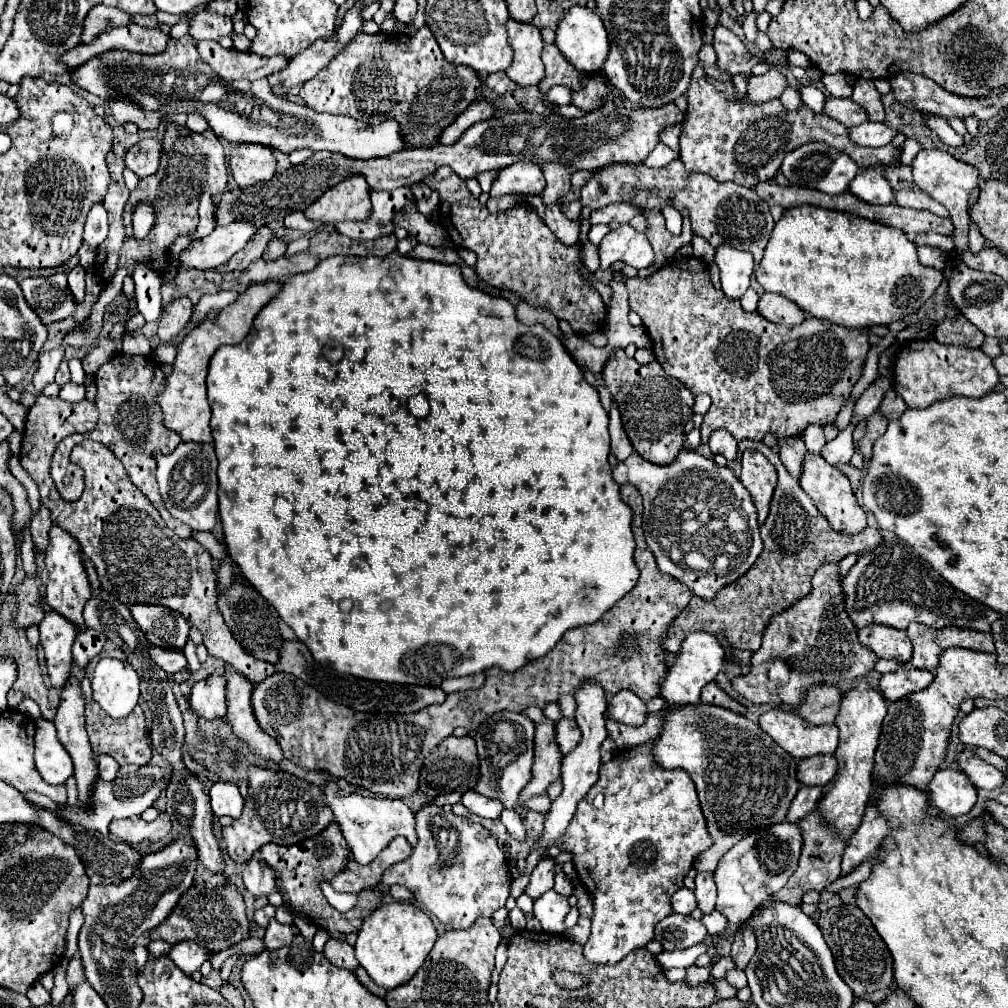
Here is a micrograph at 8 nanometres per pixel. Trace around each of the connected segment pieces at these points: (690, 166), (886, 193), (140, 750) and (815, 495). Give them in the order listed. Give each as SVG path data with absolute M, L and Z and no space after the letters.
M703 64L693 70L691 86L687 92L689 110L681 128L681 160L687 170L703 172L719 182L739 182L743 186L755 186L759 180L771 180L779 170L783 156L793 148L807 142L825 142L841 152L847 152L859 166L869 164L889 164L899 160L899 150L891 144L881 148L863 148L847 138L847 128L829 120L825 114L817 114L807 106L797 112L789 112L779 100L769 100L765 104L745 104L741 100L727 100L719 90L707 82Z
M859 172L849 184L851 194L869 202L869 204L891 204L893 188L881 172Z
M91 702L91 704L85 706L85 728L87 728L89 742L91 742L95 756L109 754L121 766L125 766L125 764L139 764L141 766L141 764L147 764L151 760L151 744L149 744L149 738L147 738L145 716L143 716L141 706L135 706L135 710L129 716L115 720L99 704Z
M807 454L805 456L805 464L803 464L803 474L799 480L801 488L809 494L809 498L813 500L813 504L819 508L819 512L827 518L827 522L837 530L837 532L845 532L845 534L861 534L867 528L867 516L865 510L857 504L857 498L851 490L851 484L847 480L847 476L837 468L831 466L823 456L813 456Z

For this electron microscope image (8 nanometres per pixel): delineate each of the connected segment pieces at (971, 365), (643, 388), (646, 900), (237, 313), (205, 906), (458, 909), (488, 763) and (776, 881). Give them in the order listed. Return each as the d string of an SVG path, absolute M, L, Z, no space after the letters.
M935 338L905 342L893 366L893 388L909 408L925 408L947 396L985 396L999 386L999 378L993 360L981 348L941 344Z
M623 350L609 356L603 368L603 380L613 394L613 400L619 402L623 428L635 452L653 464L671 464L683 448L685 424L693 414L693 392L679 380L665 376L665 370L657 360L639 364L635 358L627 358Z
M645 742L637 748L631 748L631 750L623 750L619 756L615 756L613 760L601 764L601 770L599 770L599 780L597 784L589 790L589 794L579 802L577 806L577 812L565 832L563 838L557 840L559 846L563 846L563 850L567 852L573 852L573 864L575 864L575 870L579 874L579 880L581 884L585 886L585 890L593 896L593 906L595 906L595 912L593 912L593 920L591 920L591 936L587 940L587 944L583 946L585 948L585 958L589 962L595 962L595 964L617 964L619 960L623 960L631 950L635 948L643 948L649 940L653 940L653 930L655 930L655 924L659 920L663 920L665 916L673 914L673 908L671 908L671 896L673 892L677 892L681 886L683 886L683 878L685 874L689 872L689 868L693 866L695 858L711 846L711 838L707 834L707 828L705 828L705 818L701 814L701 806L699 806L699 798L697 798L697 792L693 788L693 780L689 780L689 774L685 770L665 770L661 768L655 760L653 760L653 742Z
M263 282L263 284L253 284L249 286L239 298L225 306L219 316L209 322L205 320L199 328L191 330L183 342L177 346L177 360L173 364L173 372L167 376L167 388L157 396L157 402L163 408L163 424L169 430L175 430L181 434L181 440L187 442L213 442L209 420L211 420L211 408L207 402L207 372L209 372L209 360L217 352L219 346L223 344L239 344L251 330L255 316L261 312L263 306L267 306L283 288L283 282Z
M217 884L215 888L191 886L171 912L171 916L151 930L151 940L165 940L177 944L181 940L197 940L197 944L209 948L211 952L225 950L241 940L249 938L249 922L245 918L245 904L239 890L231 884Z
M425 806L417 810L417 834L419 842L413 854L389 866L379 886L401 884L409 888L415 900L439 918L451 930L467 930L479 916L491 916L505 906L509 898L511 874L505 854L499 850L495 836L481 824L443 812L439 806Z
M499 712L481 724L475 734L479 760L481 760L481 778L475 786L475 792L497 798L503 802L505 808L513 808L517 802L519 792L531 778L531 764L533 764L533 736L535 724L519 712Z
M773 824L761 832L753 832L739 840L725 856L719 860L715 868L715 882L717 882L717 910L727 916L728 927L716 938L716 945L720 940L732 937L737 931L737 924L747 920L757 904L769 900L773 892L781 890L789 876L797 870L797 860L801 852L801 832L797 824Z

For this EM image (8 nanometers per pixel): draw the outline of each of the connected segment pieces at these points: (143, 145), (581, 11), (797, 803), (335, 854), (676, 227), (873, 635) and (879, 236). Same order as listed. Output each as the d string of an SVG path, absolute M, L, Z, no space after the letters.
M139 140L125 156L125 164L133 170L139 178L151 176L157 172L161 156L161 142L159 140Z
M573 6L569 8L569 12L565 14L565 18L561 20L561 24L557 26L557 38L555 38L555 46L561 50L561 54L577 68L583 72L595 72L603 66L605 56L609 56L609 36L607 30L603 26L603 22L599 20L599 16L587 8L587 6Z
M801 786L793 804L791 804L791 808L789 808L789 812L787 812L787 816L785 816L785 820L787 822L801 820L805 814L809 814L817 806L821 796L823 796L823 788L805 788L805 786Z
M331 824L321 834L307 838L299 844L293 844L293 846L265 844L259 852L261 852L261 858L281 874L281 890L285 890L285 900L291 906L291 910L299 908L305 916L309 916L317 926L325 928L329 934L333 934L333 932L343 932L343 934L357 932L361 926L361 920L365 916L369 916L371 910L379 902L379 896L381 896L379 890L361 890L357 906L351 912L341 914L325 900L325 896L319 888L319 882L331 880L335 876L335 872L339 872L345 866L347 854L349 854L349 846L345 844L337 824Z
M667 208L663 212L665 220L667 220L667 230L673 234L673 236L681 236L681 216L675 208Z
M871 624L859 630L859 640L881 658L909 660L913 646L905 630L885 628L885 624Z
M819 206L787 208L775 224L765 256L755 268L755 278L765 292L783 294L799 304L799 308L815 318L823 318L847 328L869 328L875 324L891 324L903 316L915 314L919 306L937 290L943 272L923 266L917 260L915 244L897 228L865 220L857 214L827 210Z

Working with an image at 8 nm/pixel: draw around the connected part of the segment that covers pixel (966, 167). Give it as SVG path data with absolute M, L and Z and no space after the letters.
M921 150L915 160L913 160L913 180L915 184L925 192L929 194L931 198L935 198L937 202L941 202L949 214L951 214L951 220L955 224L955 246L963 252L963 250L969 250L969 244L967 244L967 232L969 232L969 214L967 214L967 206L969 206L969 194L979 186L979 170L973 166L973 164L967 164L967 162L961 162L957 160L955 156L951 156L949 152L943 152L943 150Z

